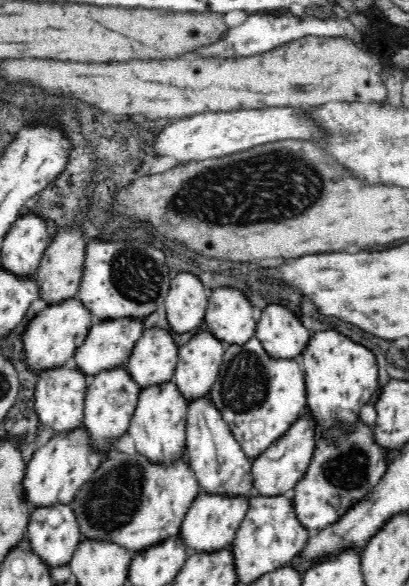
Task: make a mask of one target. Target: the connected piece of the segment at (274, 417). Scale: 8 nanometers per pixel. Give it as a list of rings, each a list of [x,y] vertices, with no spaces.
[[[254,337],[243,348],[226,347],[220,364],[219,376],[212,387],[210,401],[220,412],[222,419],[228,424],[232,435],[238,441],[247,458],[256,459],[266,449],[279,441],[296,420],[306,415],[304,376],[297,363],[288,363],[286,360],[270,360],[264,352],[262,344]]]

